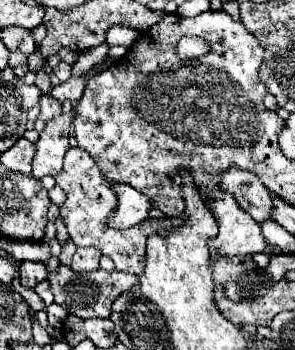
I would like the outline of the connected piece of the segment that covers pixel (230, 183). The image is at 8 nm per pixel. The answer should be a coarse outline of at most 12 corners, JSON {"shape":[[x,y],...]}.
{"shape":[[237,167],[219,173],[219,189],[255,221],[271,217],[259,177]]}

